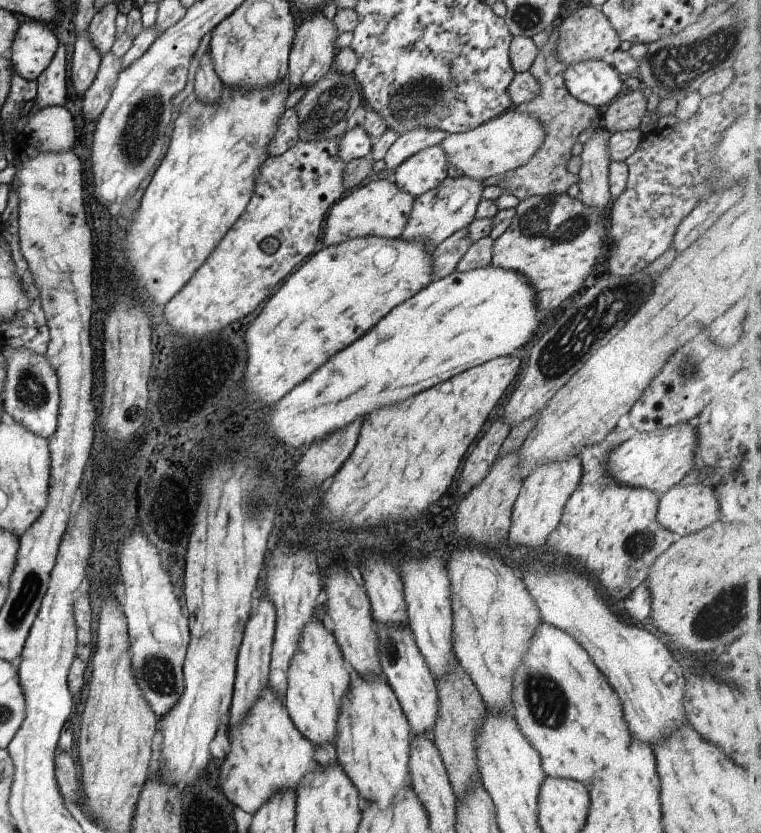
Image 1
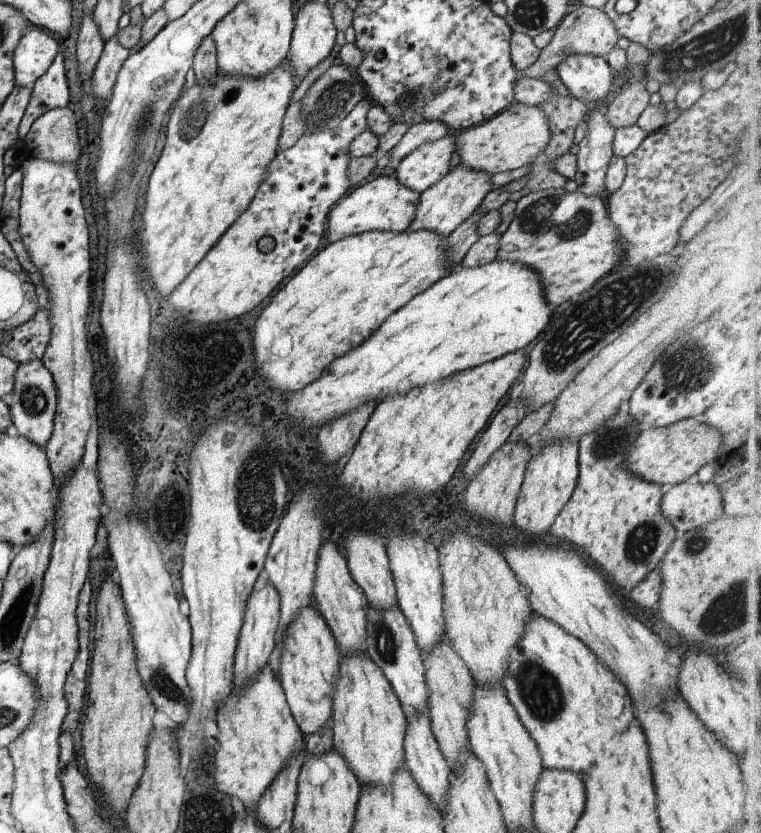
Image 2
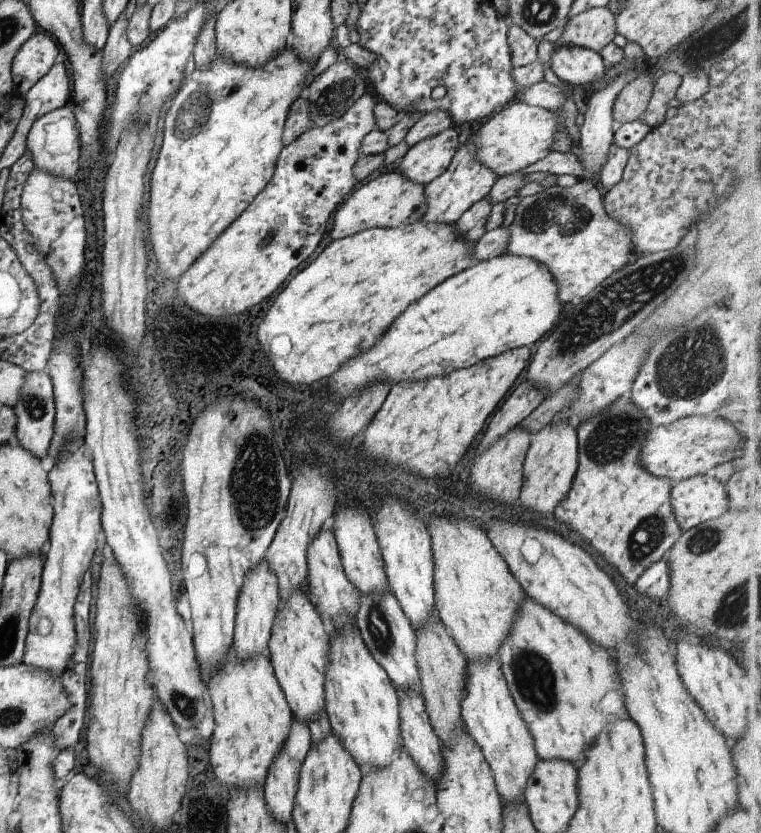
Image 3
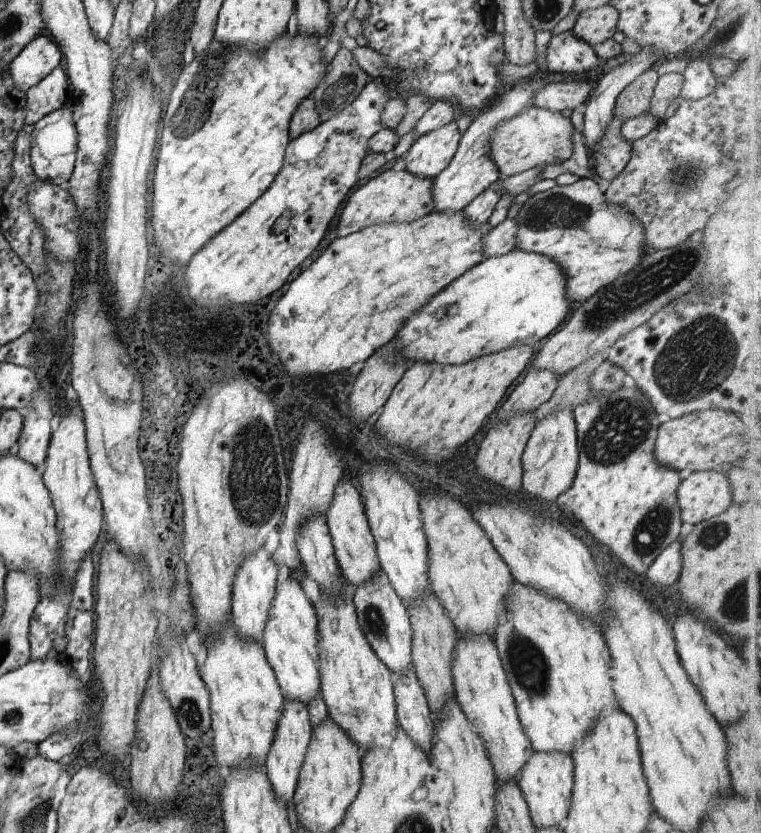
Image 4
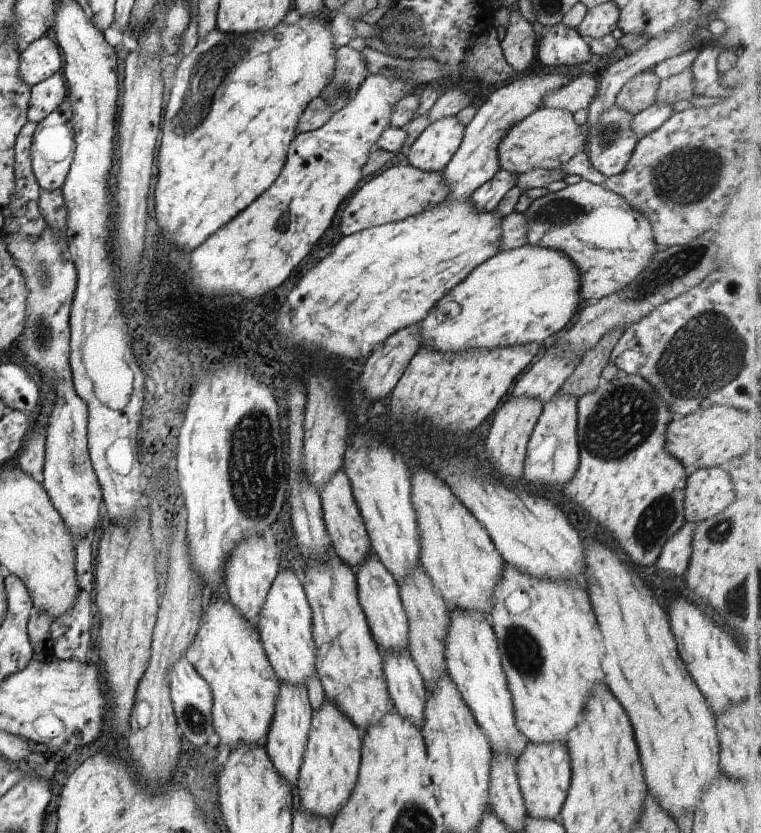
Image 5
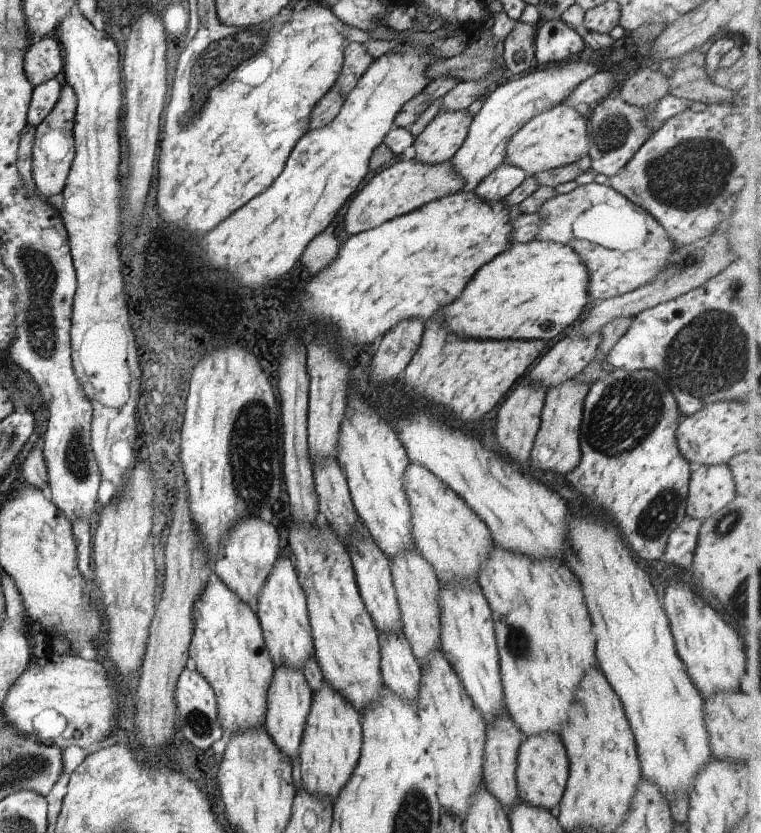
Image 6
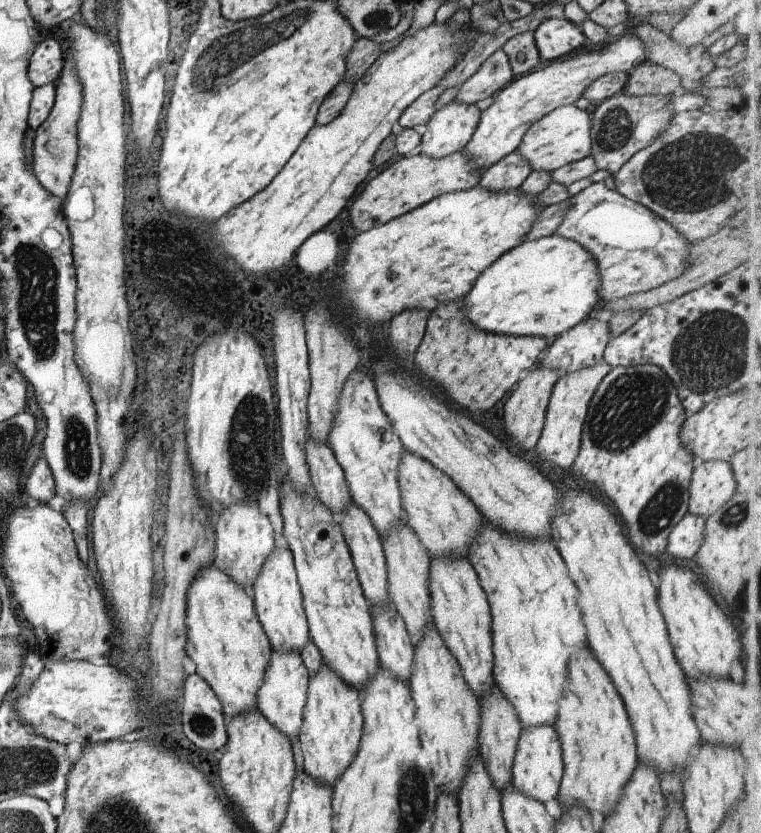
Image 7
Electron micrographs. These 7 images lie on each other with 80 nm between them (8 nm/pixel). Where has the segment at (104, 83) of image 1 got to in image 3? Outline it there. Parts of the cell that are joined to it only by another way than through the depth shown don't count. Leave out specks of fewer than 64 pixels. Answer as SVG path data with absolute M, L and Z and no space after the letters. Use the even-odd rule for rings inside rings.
M124 10L109 28L106 44L102 48L103 71L106 79L110 78L118 66L134 52L127 37L128 23Z

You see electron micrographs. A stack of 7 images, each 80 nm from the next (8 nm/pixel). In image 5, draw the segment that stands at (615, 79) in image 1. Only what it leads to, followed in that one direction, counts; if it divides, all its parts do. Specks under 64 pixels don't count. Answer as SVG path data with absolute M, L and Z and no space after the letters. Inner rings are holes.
M562 23L546 27L538 42L536 60L546 66L576 66L592 60L592 50L585 38Z

